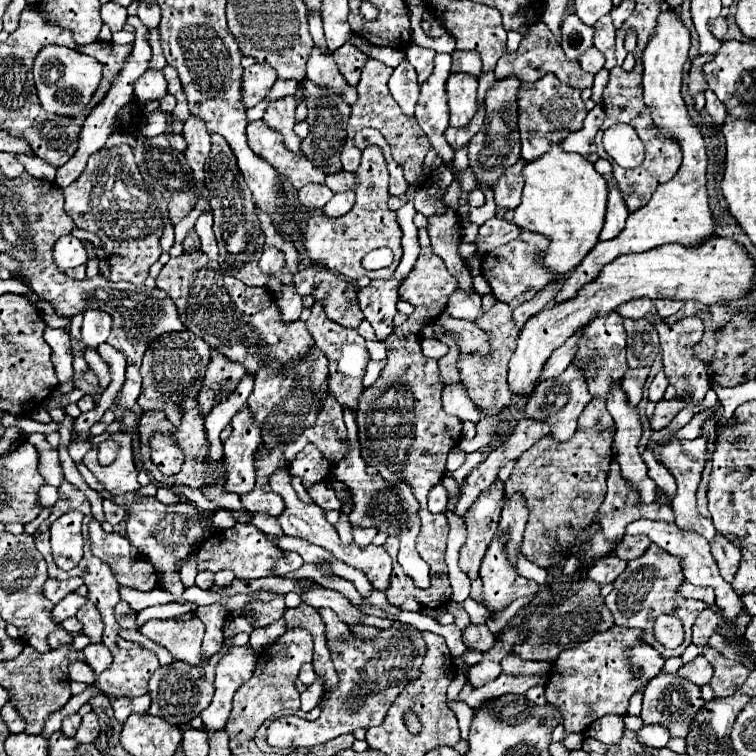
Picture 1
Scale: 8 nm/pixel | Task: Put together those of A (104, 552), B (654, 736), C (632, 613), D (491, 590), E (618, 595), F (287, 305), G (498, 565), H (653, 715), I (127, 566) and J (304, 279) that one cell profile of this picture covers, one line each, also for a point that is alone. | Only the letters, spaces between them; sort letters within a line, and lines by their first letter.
A I
B
C E
D G
F
H
J

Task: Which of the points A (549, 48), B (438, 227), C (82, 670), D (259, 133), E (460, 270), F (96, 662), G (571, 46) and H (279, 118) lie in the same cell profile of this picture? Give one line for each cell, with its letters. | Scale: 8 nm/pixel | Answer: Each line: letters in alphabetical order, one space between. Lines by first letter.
A
B E
C
D
F
G
H

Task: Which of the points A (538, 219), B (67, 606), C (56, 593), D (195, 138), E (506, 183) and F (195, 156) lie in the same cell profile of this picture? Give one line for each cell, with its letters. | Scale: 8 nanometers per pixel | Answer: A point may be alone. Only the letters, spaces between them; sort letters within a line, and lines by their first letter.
A
B
C
D F
E

